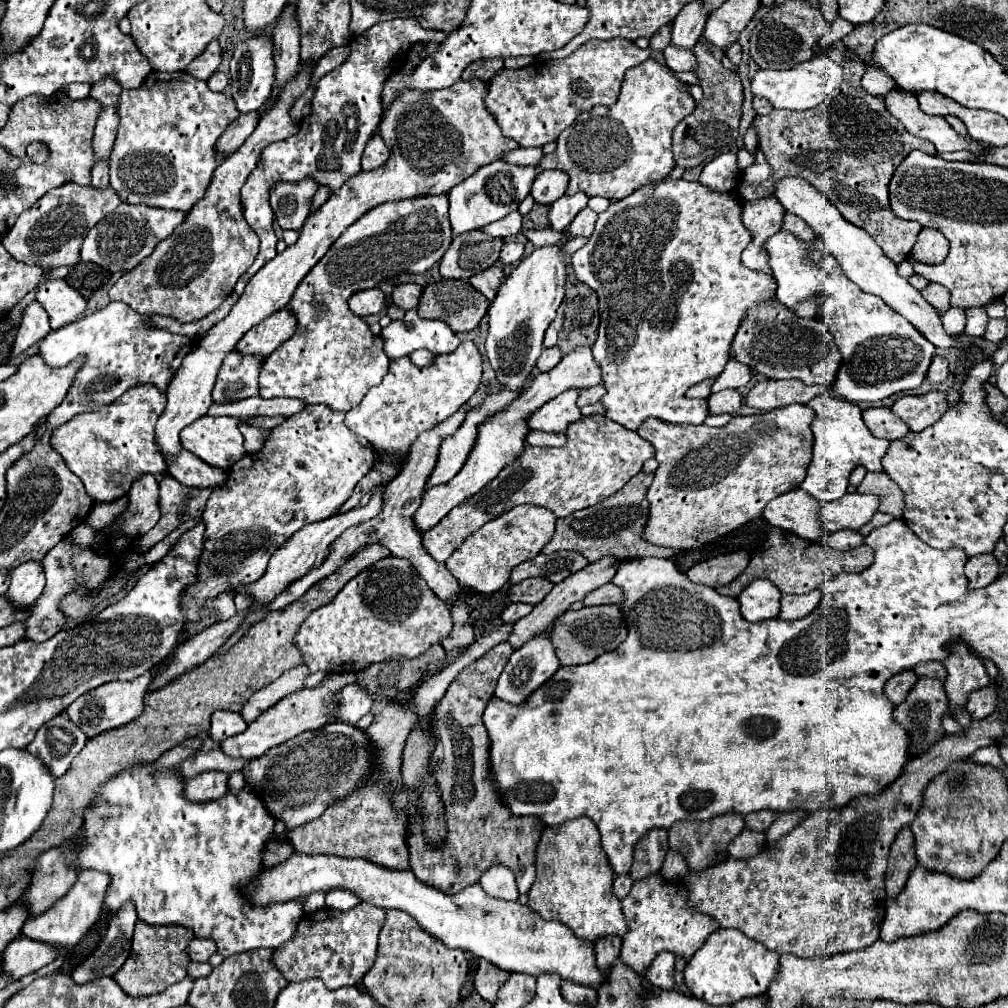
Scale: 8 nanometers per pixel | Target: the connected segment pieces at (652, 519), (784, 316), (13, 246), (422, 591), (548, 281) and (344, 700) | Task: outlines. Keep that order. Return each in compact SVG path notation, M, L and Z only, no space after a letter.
M788 405L768 413L734 417L724 427L672 425L672 423L662 423L658 419L646 419L640 425L638 435L656 447L654 457L658 461L658 469L646 493L650 511L642 537L652 545L672 547L676 551L690 551L710 541L716 541L718 537L738 529L740 525L752 519L758 519L768 501L790 489L800 487L800 483L804 481L808 463L812 459L814 435L810 425L814 421L814 415L816 413L808 405Z
M782 303L762 305L748 311L746 321L740 325L730 355L750 365L756 373L768 379L798 379L806 385L830 387L842 363L842 355L834 345L832 333L820 319L800 319Z
M66 183L48 191L48 195L44 195L34 207L24 211L16 219L16 225L2 239L2 245L16 261L36 265L42 271L52 271L62 265L74 267L80 261L80 243L84 241L84 235L94 227L94 223L98 223L118 205L120 199L112 187L94 189L90 185L82 187Z
M386 557L370 565L344 585L324 607L310 613L300 625L294 645L302 651L304 665L316 671L362 671L390 657L414 659L428 647L440 643L452 631L450 609L416 575L412 563Z
M564 243L554 247L540 247L530 257L526 257L512 275L500 285L494 301L488 307L488 339L486 353L492 369L496 371L496 381L510 389L522 391L532 379L536 359L542 353L542 339L548 325L556 317L556 309L564 299L566 283L566 261L562 253Z
M348 685L340 691L340 705L336 709L336 717L346 723L356 723L362 715L366 715L372 707L372 695L366 693L360 685Z

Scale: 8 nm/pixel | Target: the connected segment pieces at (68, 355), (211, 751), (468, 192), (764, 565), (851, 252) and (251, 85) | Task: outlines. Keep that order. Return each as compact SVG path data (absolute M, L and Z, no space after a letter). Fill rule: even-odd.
M110 301L104 309L86 315L66 327L50 331L38 347L38 355L44 357L48 367L68 365L78 357L84 357L82 367L78 369L66 399L52 411L48 417L48 427L60 427L68 423L76 413L94 411L116 401L122 393L136 385L154 385L166 393L168 383L172 381L184 357L192 350L193 343L187 337L172 335L166 329L152 329L146 325L146 319L120 301ZM177 341L178 352L166 355L166 347Z
M206 737L202 747L198 749L196 757L192 757L192 759L182 763L180 773L184 773L184 779L196 777L198 773L212 771L212 769L234 773L234 771L242 771L248 763L250 763L248 759L232 759L232 757L228 757L220 749L220 743L214 743L210 737Z
M494 161L490 165L480 167L474 175L464 179L462 183L452 187L452 199L450 199L450 223L452 233L462 235L466 231L480 229L488 223L494 223L508 213L516 211L518 205L526 199L526 195L532 189L532 183L536 175L540 173L540 167L520 167L506 161Z
M772 527L768 541L760 551L752 555L750 565L744 569L742 575L738 575L732 583L718 587L716 591L720 595L738 597L740 591L754 579L770 579L782 593L810 593L812 589L818 589L826 577L834 577L838 573L858 573L864 567L868 567L874 559L874 551L868 545L848 549L848 551L836 551L830 547L824 547L822 543L808 543L806 539L800 539L798 535Z
M784 177L780 179L776 185L774 185L774 195L776 199L786 207L786 211L798 215L800 219L804 219L822 239L824 243L828 245L830 253L836 257L836 261L840 263L844 275L854 281L864 293L870 293L870 295L878 295L880 299L884 299L886 305L890 305L896 313L900 313L902 317L906 317L914 327L920 327L922 335L936 347L942 347L942 349L966 349L970 347L970 343L976 343L980 345L980 349L984 351L986 359L994 355L994 351L1000 347L998 343L988 343L984 341L982 337L980 339L972 339L972 337L966 337L966 335L960 335L960 339L952 339L944 333L942 329L942 319L938 315L938 311L928 305L928 301L924 301L924 297L920 295L920 291L916 291L908 279L902 279L898 273L896 273L896 265L884 257L882 249L868 237L868 233L852 223L848 223L840 211L820 193L816 191L816 187L812 187L806 179L800 179L800 177Z
M252 35L246 41L238 43L234 49L234 55L230 59L230 91L232 99L236 103L236 109L240 113L256 111L270 95L272 91L272 79L274 79L274 59L272 59L272 39L262 35Z

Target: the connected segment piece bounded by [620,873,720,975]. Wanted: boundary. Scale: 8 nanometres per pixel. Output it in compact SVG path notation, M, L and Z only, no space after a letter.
M660 873L634 881L632 891L622 899L622 913L626 917L628 931L622 937L620 959L638 975L646 971L646 967L660 951L678 953L687 963L702 947L702 943L720 929L720 925L710 915L698 913L688 903L688 891L684 889L682 879L668 881Z

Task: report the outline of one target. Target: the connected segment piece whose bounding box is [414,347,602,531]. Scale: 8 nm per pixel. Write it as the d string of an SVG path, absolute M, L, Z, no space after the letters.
M576 347L570 355L566 355L552 371L540 373L534 377L534 381L530 381L530 385L518 395L518 399L514 399L506 409L490 415L484 423L480 423L478 427L478 435L476 435L476 443L472 445L472 451L468 453L468 459L464 463L464 467L458 471L456 477L452 477L446 485L438 485L432 487L424 493L422 505L414 515L414 523L418 531L428 531L430 527L434 527L442 517L446 517L454 507L458 507L464 499L476 495L490 479L494 479L498 475L498 471L512 463L524 449L524 435L528 435L528 425L526 419L540 409L544 403L548 403L550 399L558 397L560 393L568 391L568 389L588 389L594 387L602 381L602 371L596 365L590 347Z

